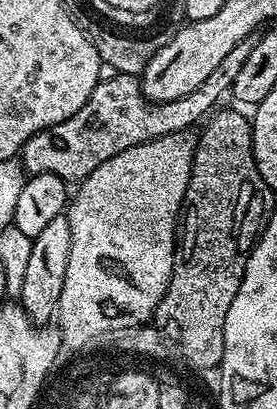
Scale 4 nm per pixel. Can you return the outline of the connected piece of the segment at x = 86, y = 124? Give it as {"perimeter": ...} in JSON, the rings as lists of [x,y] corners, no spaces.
{"perimeter":[[[249,41],[235,45],[199,89],[170,103],[150,103],[141,91],[138,76],[110,74],[102,78],[91,97],[87,97],[87,105],[75,117],[67,117],[67,121],[59,121],[59,125],[51,125],[27,140],[19,152],[19,162],[29,175],[55,173],[55,177],[66,181],[80,181],[103,165],[103,161],[115,157],[115,153],[123,153],[123,149],[131,149],[157,135],[192,128],[192,123],[204,120],[218,106],[216,103],[232,92],[235,76],[243,70],[243,61],[247,61],[252,48]]]}

